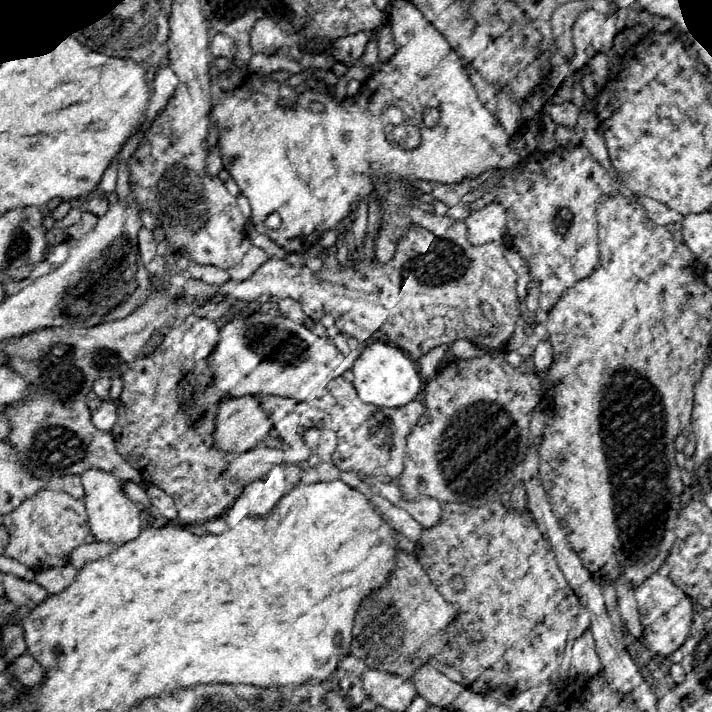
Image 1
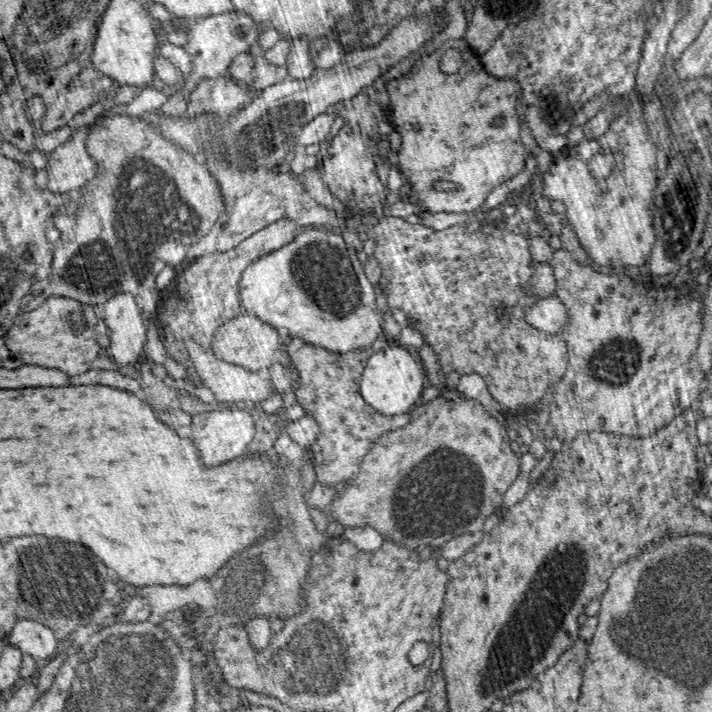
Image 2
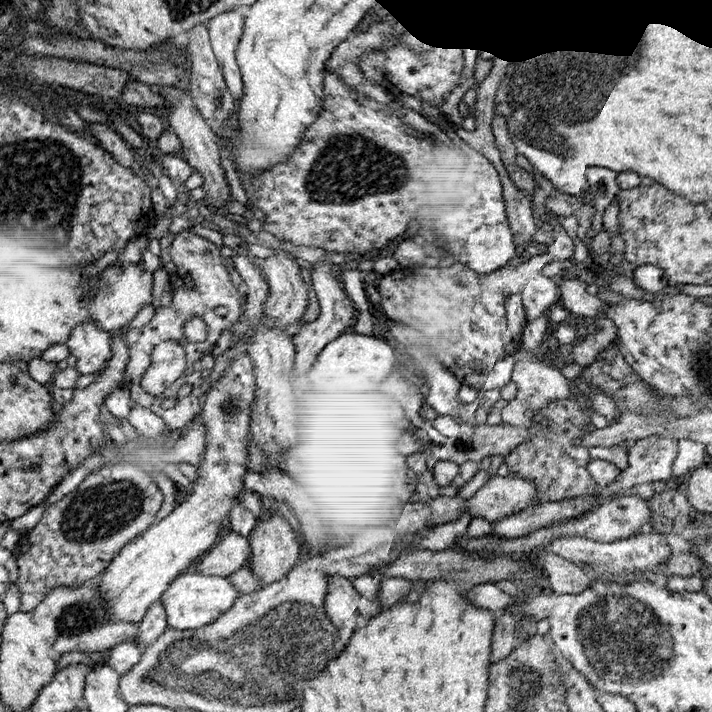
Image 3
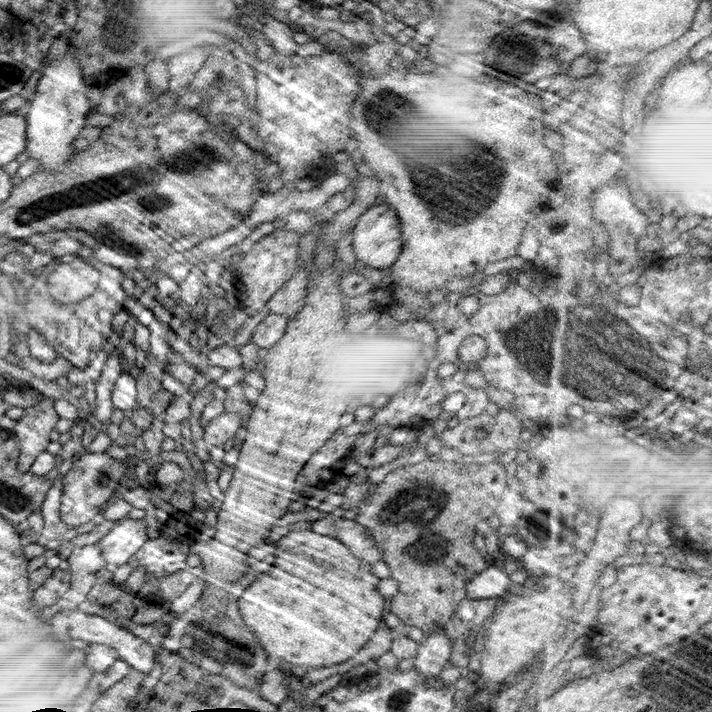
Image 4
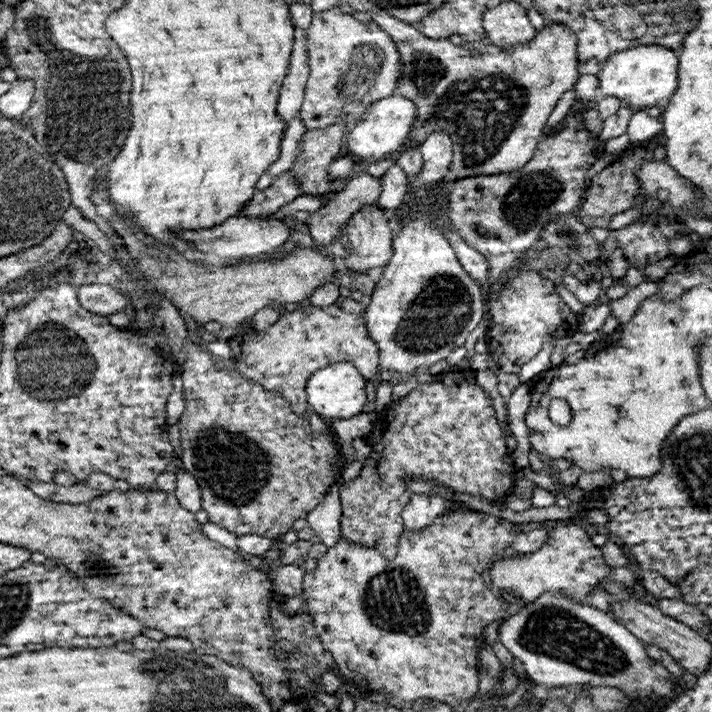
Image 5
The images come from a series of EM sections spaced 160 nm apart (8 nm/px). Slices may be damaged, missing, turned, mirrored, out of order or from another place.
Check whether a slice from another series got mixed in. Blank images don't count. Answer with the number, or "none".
4

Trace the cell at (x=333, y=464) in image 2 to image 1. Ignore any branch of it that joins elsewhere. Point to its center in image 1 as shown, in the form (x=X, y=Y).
(x=372, y=442)

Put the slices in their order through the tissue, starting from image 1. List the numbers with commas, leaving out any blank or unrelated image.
1, 2, 5, 3

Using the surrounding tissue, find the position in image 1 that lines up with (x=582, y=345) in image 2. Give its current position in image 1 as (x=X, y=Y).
(x=513, y=234)

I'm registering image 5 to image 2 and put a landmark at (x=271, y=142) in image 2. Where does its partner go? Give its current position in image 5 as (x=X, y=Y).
(x=547, y=232)

